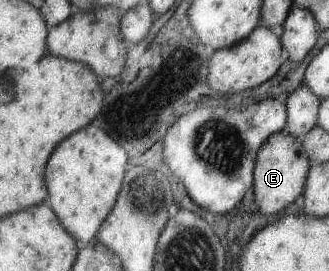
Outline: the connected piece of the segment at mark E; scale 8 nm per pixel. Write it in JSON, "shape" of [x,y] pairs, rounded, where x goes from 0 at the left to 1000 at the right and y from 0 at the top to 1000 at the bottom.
{"shape":[[[869,476],[824,491],[784,546],[769,616],[769,734],[790,786],[845,786],[918,716],[939,616],[939,587],[921,561],[912,513]]]}

